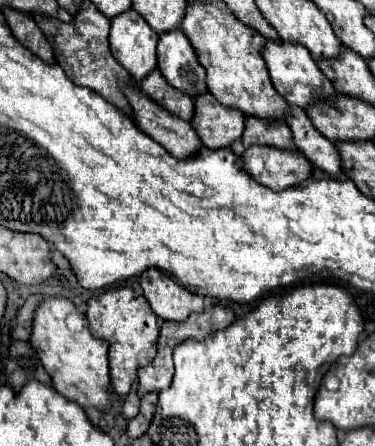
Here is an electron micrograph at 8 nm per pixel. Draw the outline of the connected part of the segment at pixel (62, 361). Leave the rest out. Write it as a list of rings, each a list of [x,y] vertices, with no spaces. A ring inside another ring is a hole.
[[[45,299],[35,313],[31,343],[37,349],[37,355],[51,375],[53,387],[57,393],[75,401],[79,407],[89,409],[95,407],[99,411],[107,411],[111,407],[109,399],[109,361],[107,349],[109,343],[105,339],[97,339],[91,335],[84,314],[76,309],[67,299]]]

